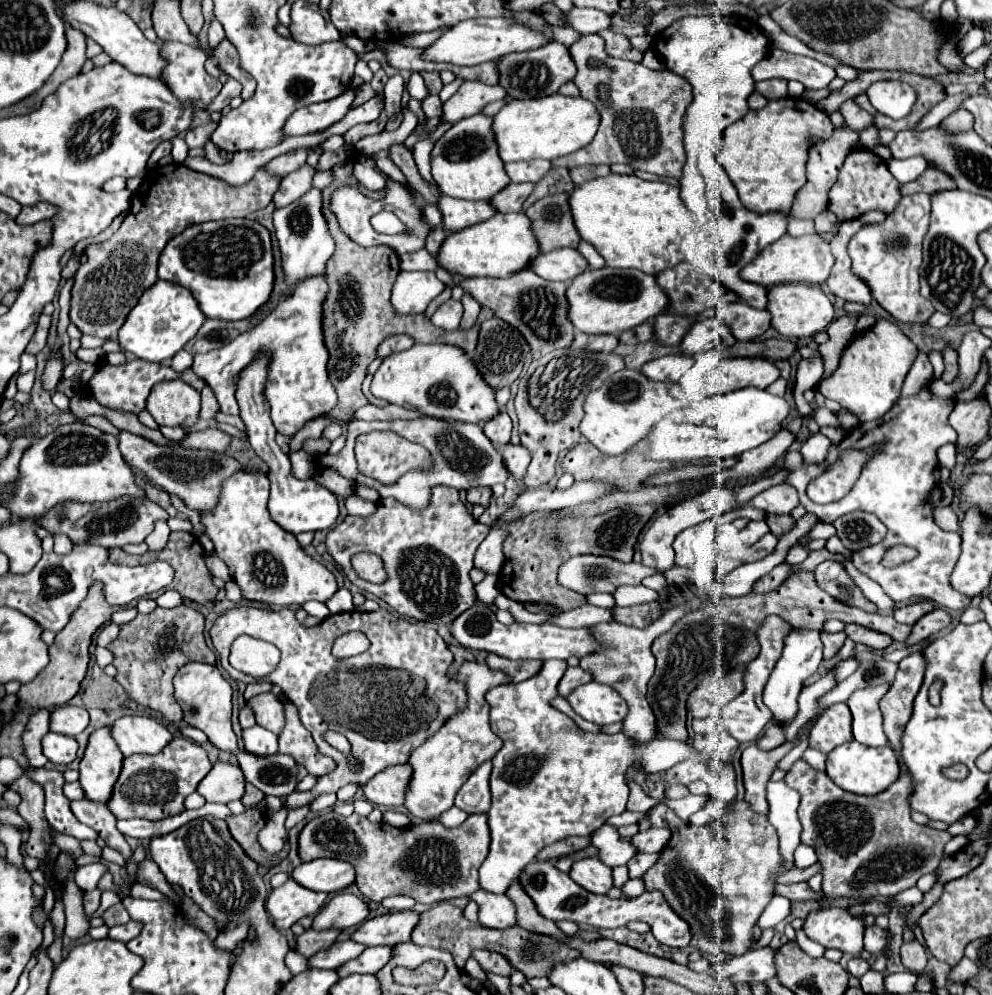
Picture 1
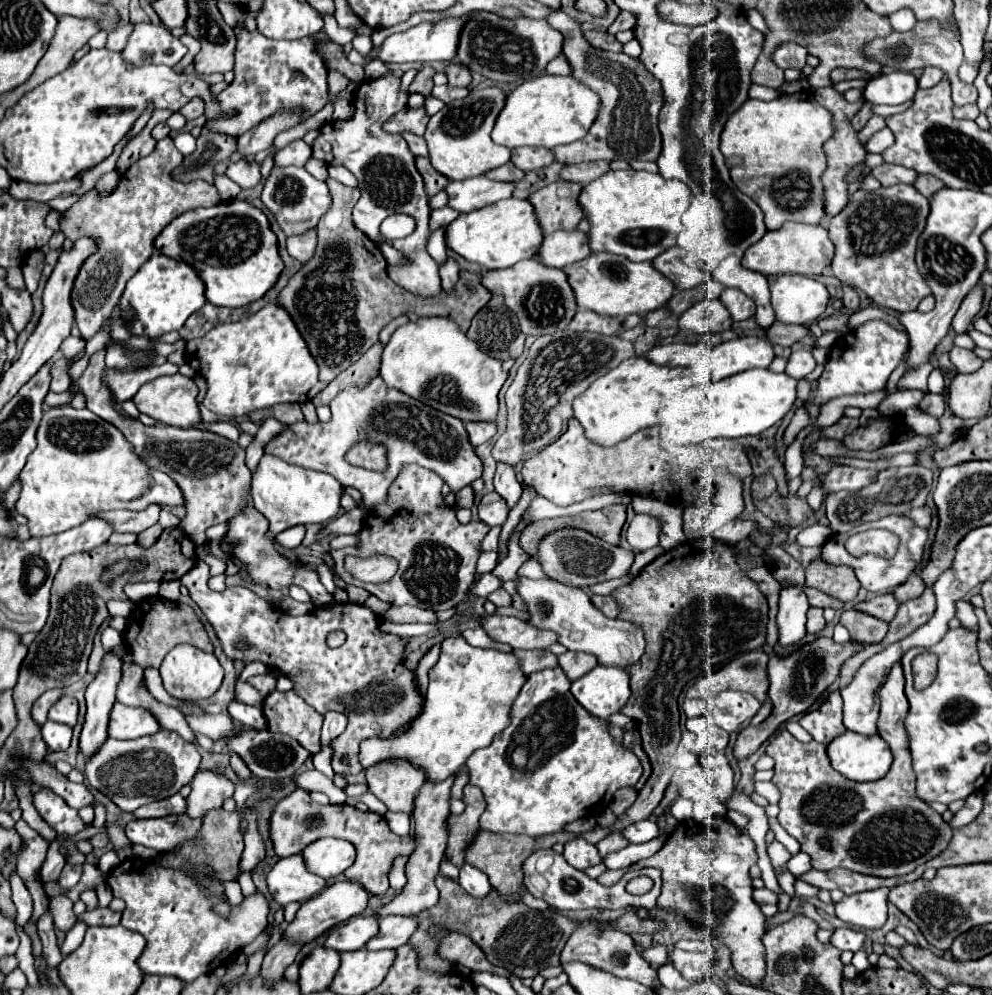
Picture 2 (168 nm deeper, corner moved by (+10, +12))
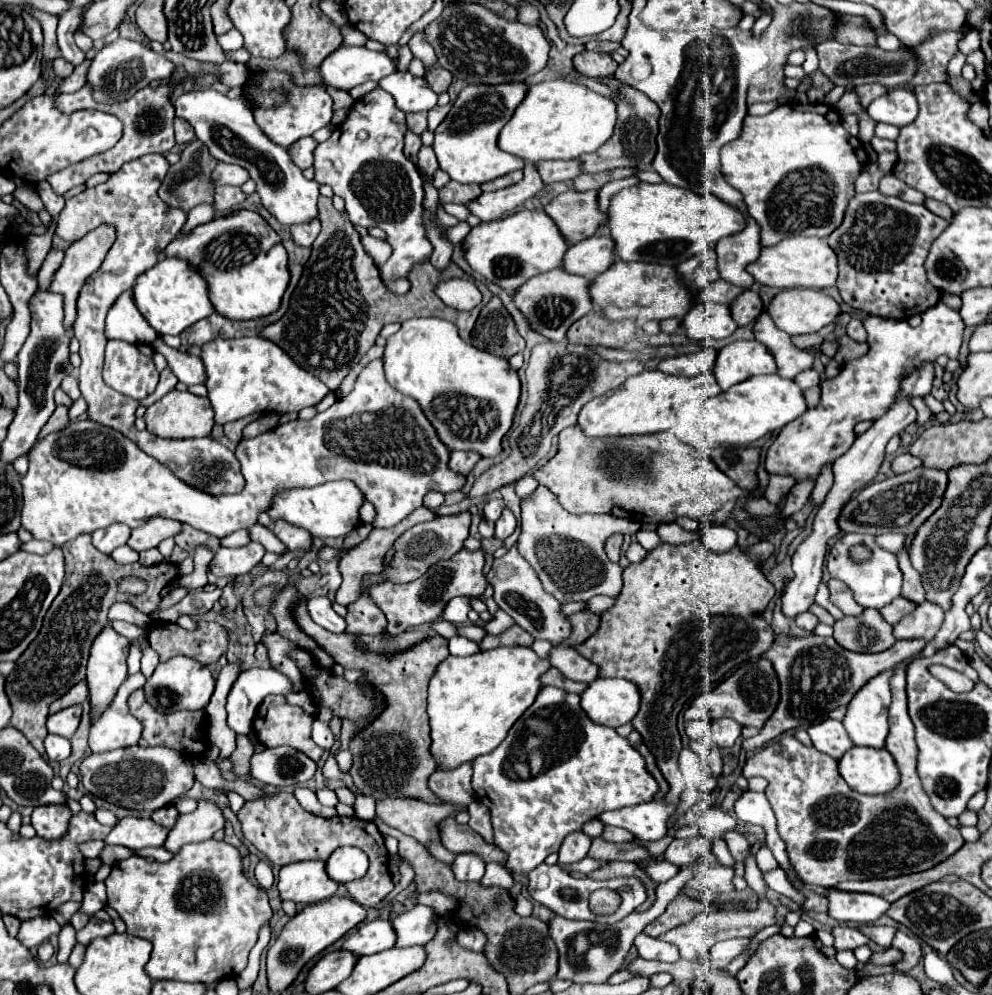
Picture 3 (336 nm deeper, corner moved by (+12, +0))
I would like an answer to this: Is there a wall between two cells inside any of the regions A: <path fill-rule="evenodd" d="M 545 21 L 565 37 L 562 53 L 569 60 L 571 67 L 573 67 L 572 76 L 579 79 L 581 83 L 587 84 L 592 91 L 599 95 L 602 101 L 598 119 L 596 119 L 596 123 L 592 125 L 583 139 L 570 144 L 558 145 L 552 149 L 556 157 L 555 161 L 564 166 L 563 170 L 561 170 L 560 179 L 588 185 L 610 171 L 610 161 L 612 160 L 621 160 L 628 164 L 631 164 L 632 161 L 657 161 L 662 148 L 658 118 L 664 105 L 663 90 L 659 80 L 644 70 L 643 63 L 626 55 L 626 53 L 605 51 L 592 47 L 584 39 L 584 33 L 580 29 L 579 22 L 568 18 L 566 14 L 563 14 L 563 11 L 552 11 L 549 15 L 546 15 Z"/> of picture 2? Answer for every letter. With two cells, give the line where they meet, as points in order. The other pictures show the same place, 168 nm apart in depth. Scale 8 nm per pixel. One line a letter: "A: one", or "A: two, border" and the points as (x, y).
A: two, border (609, 161), (597, 159), (563, 165)

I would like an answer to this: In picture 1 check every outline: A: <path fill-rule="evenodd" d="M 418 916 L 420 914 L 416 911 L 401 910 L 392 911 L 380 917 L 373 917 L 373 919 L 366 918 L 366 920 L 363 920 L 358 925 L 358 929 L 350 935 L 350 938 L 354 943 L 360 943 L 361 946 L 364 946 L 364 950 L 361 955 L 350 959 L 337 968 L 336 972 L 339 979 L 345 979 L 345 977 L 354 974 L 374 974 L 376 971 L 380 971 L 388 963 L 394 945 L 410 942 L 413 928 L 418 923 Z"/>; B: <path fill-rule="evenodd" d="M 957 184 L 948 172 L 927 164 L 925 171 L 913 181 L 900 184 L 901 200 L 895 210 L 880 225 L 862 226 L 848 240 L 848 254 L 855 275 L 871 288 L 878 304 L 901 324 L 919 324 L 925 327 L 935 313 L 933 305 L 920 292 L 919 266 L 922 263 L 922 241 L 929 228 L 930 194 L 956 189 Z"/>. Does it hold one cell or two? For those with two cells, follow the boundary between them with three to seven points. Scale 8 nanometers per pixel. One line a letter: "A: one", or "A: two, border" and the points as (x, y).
A: two, border (364, 948), (378, 945), (387, 945), (391, 948)
B: two, border (929, 194), (920, 191), (902, 196)

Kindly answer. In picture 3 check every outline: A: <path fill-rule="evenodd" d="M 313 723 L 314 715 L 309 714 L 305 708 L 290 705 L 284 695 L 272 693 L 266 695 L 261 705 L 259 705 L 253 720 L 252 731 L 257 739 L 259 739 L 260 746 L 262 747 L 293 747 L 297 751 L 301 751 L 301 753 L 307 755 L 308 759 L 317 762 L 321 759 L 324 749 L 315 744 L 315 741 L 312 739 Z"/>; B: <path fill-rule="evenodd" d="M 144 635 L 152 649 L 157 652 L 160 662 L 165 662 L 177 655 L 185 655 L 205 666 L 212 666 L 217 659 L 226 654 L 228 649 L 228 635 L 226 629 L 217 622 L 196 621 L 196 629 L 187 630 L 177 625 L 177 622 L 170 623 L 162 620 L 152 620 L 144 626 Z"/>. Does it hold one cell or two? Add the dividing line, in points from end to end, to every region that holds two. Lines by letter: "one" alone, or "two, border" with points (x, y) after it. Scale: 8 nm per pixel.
A: one
B: one

